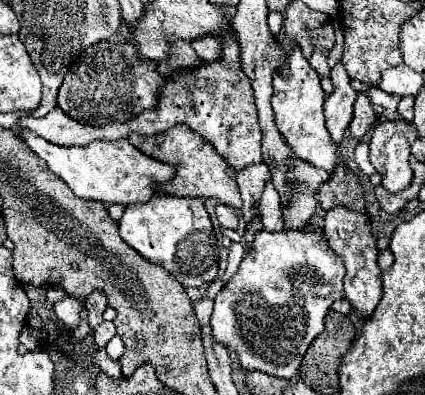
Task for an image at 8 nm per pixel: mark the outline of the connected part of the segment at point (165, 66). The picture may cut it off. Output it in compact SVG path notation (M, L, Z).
M178 39L170 45L168 59L158 63L158 73L168 75L172 69L194 69L194 67L198 67L198 63L202 63L202 61L196 55L196 51L192 49L192 45Z

